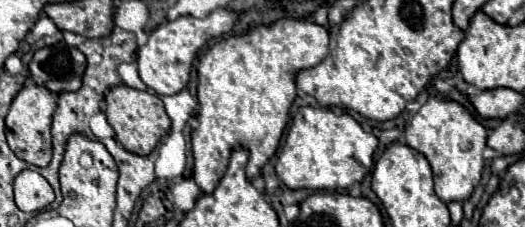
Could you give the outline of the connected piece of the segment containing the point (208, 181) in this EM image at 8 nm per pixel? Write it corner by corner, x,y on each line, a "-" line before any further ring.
283,17
269,25
257,25
247,29
243,35
221,39
205,51
197,67
197,79
199,79
197,99
201,105
199,127
191,133
191,147
195,157
193,179
203,193
211,193
217,187
229,163
231,149
235,147
249,149
249,167
247,167
249,179
253,179
261,171
261,167
275,155
283,129
287,125
289,107
297,95
297,87
295,87
297,71
315,67
327,57
327,53
329,53
329,29
315,23
309,17
307,19

